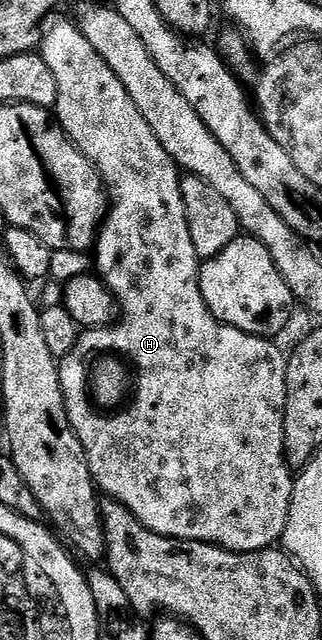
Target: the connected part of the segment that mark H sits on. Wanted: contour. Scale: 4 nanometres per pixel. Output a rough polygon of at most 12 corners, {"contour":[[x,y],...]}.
{"contour":[[76,24],[41,38],[97,168],[119,323],[60,358],[106,498],[280,542],[287,357],[201,294],[176,163]]}

